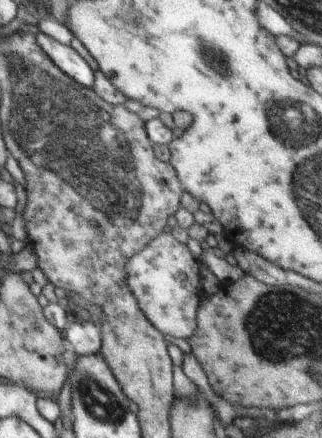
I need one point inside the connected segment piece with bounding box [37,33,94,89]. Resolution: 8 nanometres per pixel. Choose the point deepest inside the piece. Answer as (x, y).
(66, 58)

